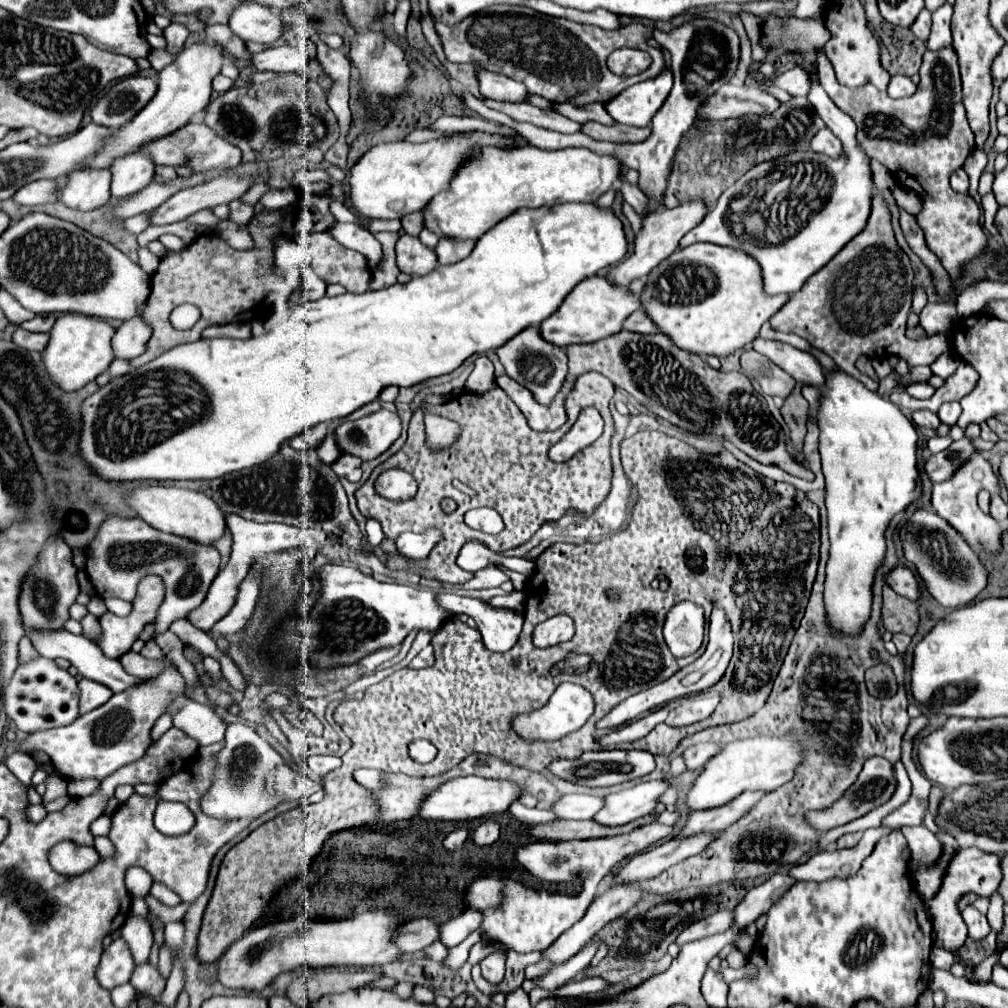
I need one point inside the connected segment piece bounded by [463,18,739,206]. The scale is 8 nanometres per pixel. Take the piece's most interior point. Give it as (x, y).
(704, 54)

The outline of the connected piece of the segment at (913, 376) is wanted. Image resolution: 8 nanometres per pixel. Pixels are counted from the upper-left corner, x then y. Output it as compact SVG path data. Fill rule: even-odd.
M915 366L915 368L909 368L909 372L905 376L897 376L897 384L907 386L913 382L927 382L931 376L933 376L933 372L929 366Z

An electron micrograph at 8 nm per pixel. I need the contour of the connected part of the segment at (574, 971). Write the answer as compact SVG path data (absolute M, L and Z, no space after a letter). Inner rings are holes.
M594 937L574 957L558 965L546 975L535 979L526 979L521 986L522 989L526 993L529 993L534 988L554 990L576 978L590 965L600 942L601 939L599 937Z

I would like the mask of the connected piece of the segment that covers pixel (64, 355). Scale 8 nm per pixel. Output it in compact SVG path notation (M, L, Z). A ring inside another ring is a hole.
M61 314L51 330L51 340L43 352L43 362L47 372L51 372L51 378L67 388L67 390L79 390L85 384L93 382L101 372L109 368L113 362L113 348L111 338L117 330L103 318L91 318L83 314Z

